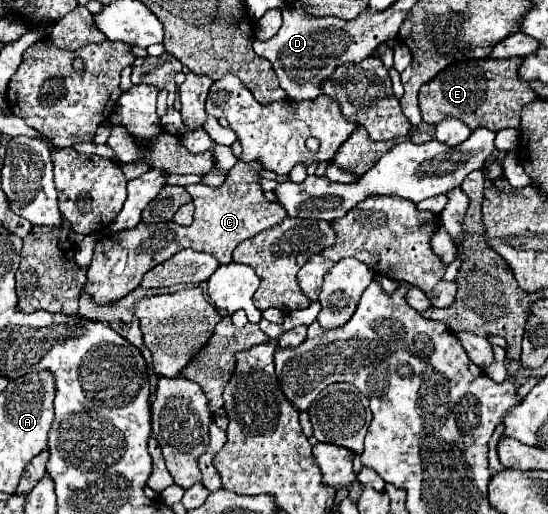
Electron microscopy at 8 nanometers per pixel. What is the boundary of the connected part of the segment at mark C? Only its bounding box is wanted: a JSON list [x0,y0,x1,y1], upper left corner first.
[82,161,286,305]

